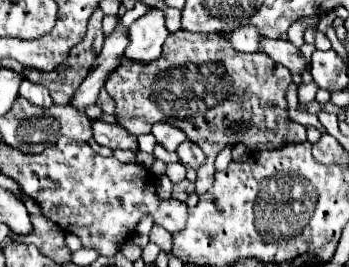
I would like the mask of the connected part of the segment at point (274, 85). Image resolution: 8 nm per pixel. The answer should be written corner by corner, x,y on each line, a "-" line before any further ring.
176,32
170,34
170,38
164,44
160,60
154,60
150,64
134,64
122,60
120,68
110,74
106,80
106,90
114,98
114,118
122,128
126,128
130,134
150,134
152,126
156,122
170,122
172,126
178,126
186,132
188,140
196,142
204,154
204,164
196,170
196,194
202,196
214,182
214,160
216,154
226,144
246,144
250,150
274,150
282,146
284,142
306,141
305,126
298,126
288,120
288,104
286,102
286,88
292,82
290,70
284,66
278,66
266,54
254,52
244,54
236,52
230,42
222,40
218,34
202,34
202,32

